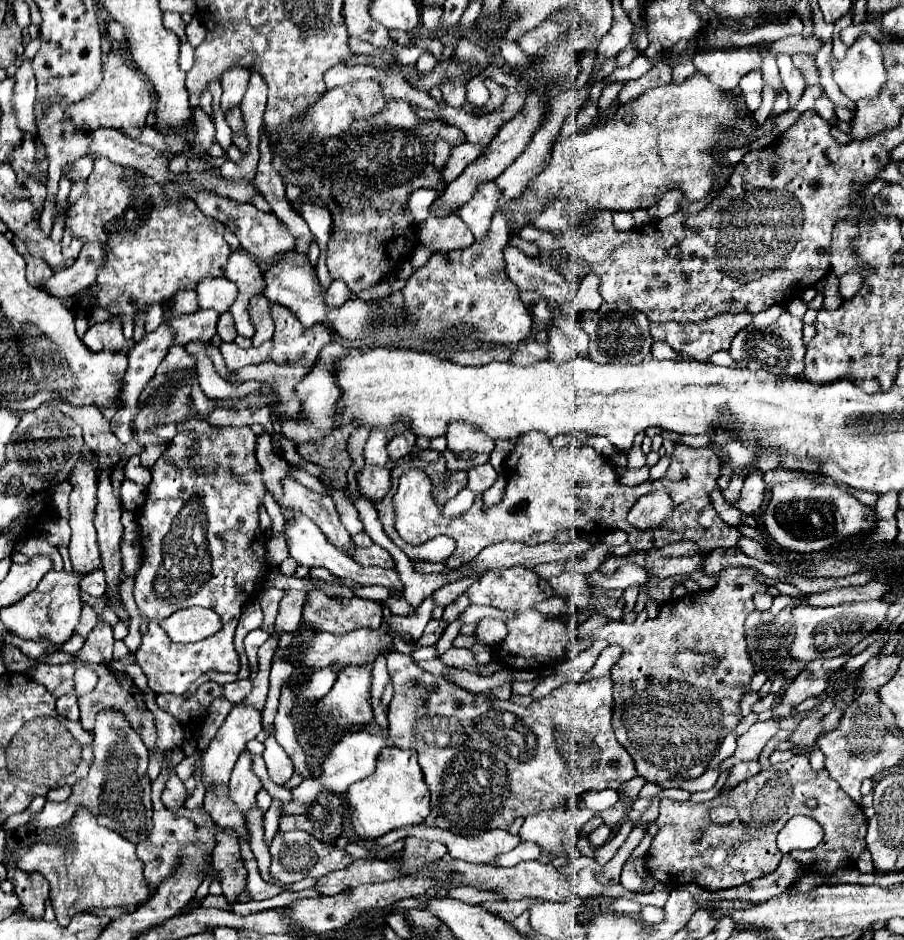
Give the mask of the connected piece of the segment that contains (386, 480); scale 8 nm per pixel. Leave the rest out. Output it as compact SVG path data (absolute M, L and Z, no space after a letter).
M365 465L365 469L359 475L359 491L365 499L369 499L371 503L381 501L387 491L391 489L391 477L389 477L389 469L387 467L373 467L373 465Z

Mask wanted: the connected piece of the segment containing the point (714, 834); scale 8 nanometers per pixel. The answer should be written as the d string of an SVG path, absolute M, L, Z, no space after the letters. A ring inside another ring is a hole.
M797 753L787 763L771 765L767 771L747 779L747 783L735 787L731 795L721 793L707 803L679 803L663 799L657 819L659 833L653 837L653 843L647 851L649 875L667 889L679 887L683 883L697 883L707 891L727 889L749 883L757 877L765 877L781 863L782 852L777 847L776 837L785 823L795 815L813 815L813 819L823 825L825 837L817 849L793 850L793 860L801 863L801 876L793 880L793 885L809 873L833 875L837 869L853 867L859 861L859 855L867 849L867 817L863 807L845 795L839 783L831 779L825 769L819 773L813 771L807 753ZM809 797L817 799L817 809L805 807ZM707 805L735 807L737 817L729 825L713 827Z

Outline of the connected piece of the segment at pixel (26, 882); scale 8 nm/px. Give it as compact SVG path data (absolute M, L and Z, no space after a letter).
M9 869L7 879L13 883L15 895L21 901L19 911L23 911L25 915L29 915L33 919L41 919L43 909L45 909L45 901L49 897L47 881L41 875L25 873L21 869Z

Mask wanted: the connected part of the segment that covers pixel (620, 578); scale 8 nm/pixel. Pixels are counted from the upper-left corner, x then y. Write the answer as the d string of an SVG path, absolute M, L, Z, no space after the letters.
M623 563L619 567L619 571L615 571L615 575L611 575L611 579L599 579L599 575L595 575L595 571L589 573L587 579L591 585L601 585L601 587L625 591L627 587L643 587L649 581L649 575L647 575L647 571L635 567L633 563L629 563L629 565Z

